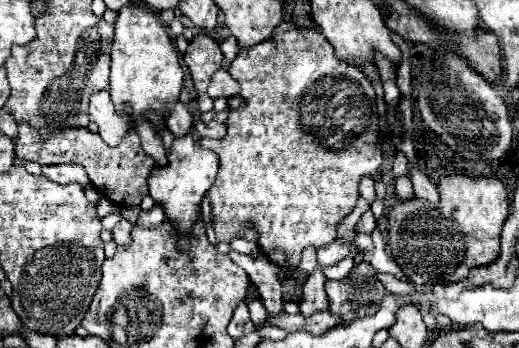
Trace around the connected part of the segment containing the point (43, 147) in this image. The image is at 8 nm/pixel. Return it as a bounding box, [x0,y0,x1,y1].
[16,123,154,207]

